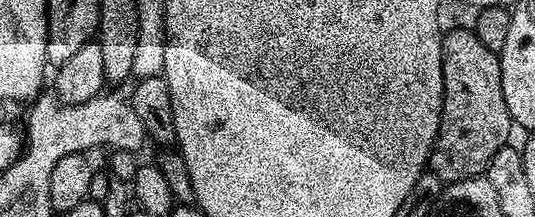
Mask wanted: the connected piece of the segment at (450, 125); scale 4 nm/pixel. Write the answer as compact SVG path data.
M471 28L452 29L443 34L444 62L442 63L442 79L444 80L444 102L440 116L440 130L432 148L430 158L431 172L440 176L441 182L451 183L465 181L467 177L479 177L485 172L494 159L494 155L503 145L509 144L508 137L514 130L514 122L506 107L506 99L502 95L502 71L500 58L490 47L482 44L482 39Z

